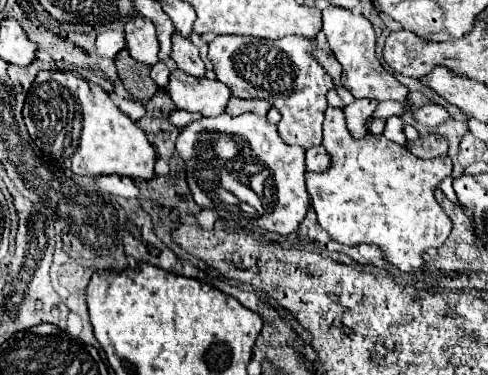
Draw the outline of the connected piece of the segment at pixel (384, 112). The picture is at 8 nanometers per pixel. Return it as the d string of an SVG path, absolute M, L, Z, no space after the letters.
M387 100L387 102L379 102L377 104L377 108L375 108L375 112L371 114L371 118L365 122L365 128L369 128L369 124L371 124L371 120L373 118L389 118L389 116L401 116L401 114L405 114L405 112L409 112L403 104L399 104L399 102L391 102L391 100Z

